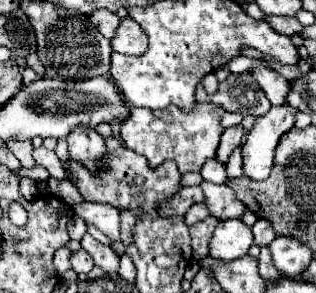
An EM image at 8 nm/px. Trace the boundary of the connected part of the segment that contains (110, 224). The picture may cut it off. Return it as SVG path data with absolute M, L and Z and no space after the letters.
M81 202L73 206L75 216L79 216L85 224L93 224L99 228L109 240L111 248L117 255L123 254L123 242L119 238L121 226L119 226L119 212L107 204L93 204L93 202Z

